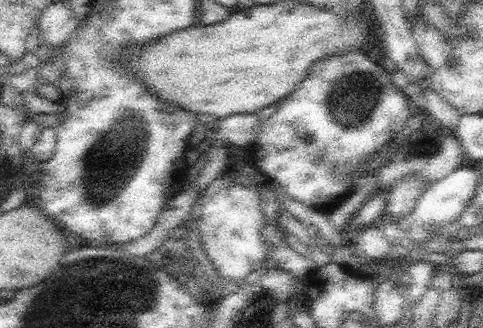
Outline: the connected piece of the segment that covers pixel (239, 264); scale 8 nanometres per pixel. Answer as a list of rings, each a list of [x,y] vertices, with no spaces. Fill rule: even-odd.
[[[230,173],[214,179],[203,192],[201,201],[201,216],[198,230],[201,233],[201,245],[207,257],[213,262],[213,267],[226,281],[234,282],[237,286],[244,285],[245,277],[259,268],[265,267],[271,259],[268,259],[268,243],[263,237],[262,231],[266,226],[263,219],[262,197],[255,190],[251,190],[242,184],[242,178],[238,181],[232,179]]]

